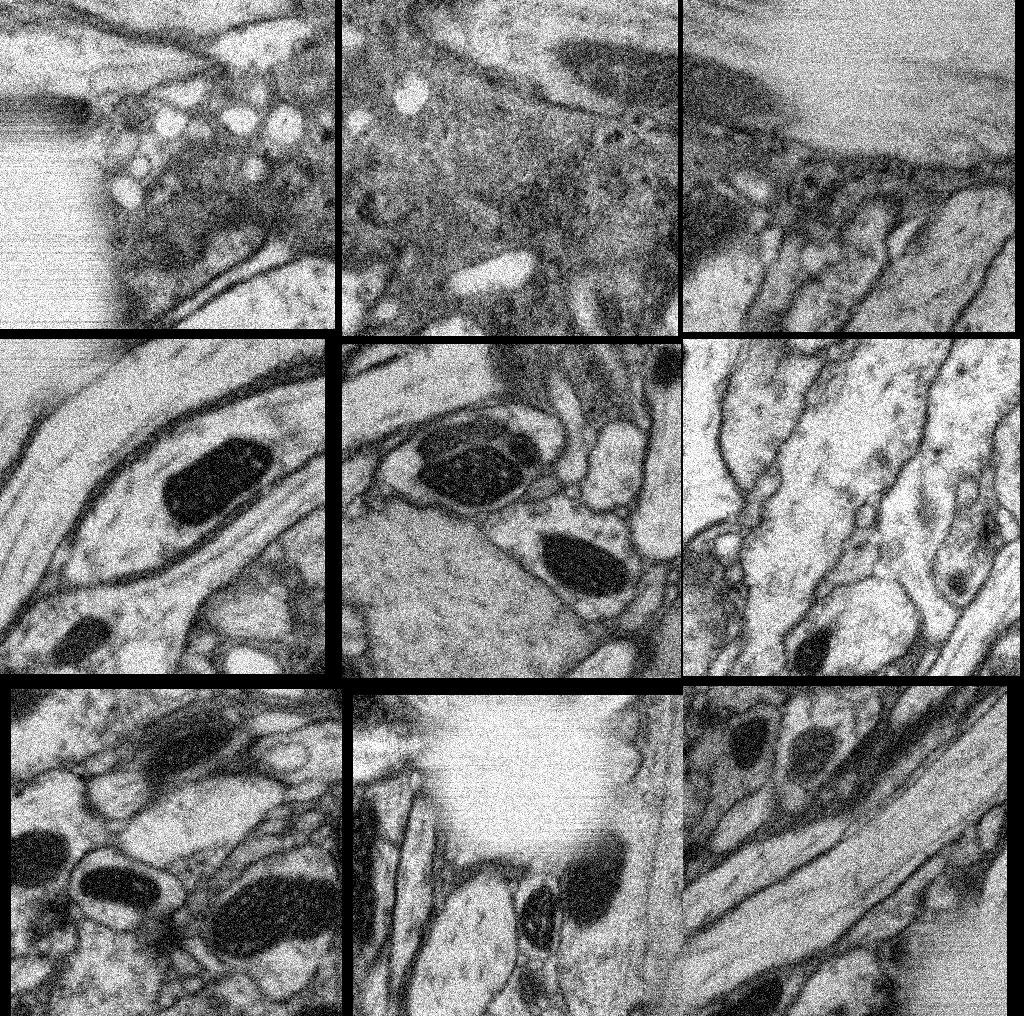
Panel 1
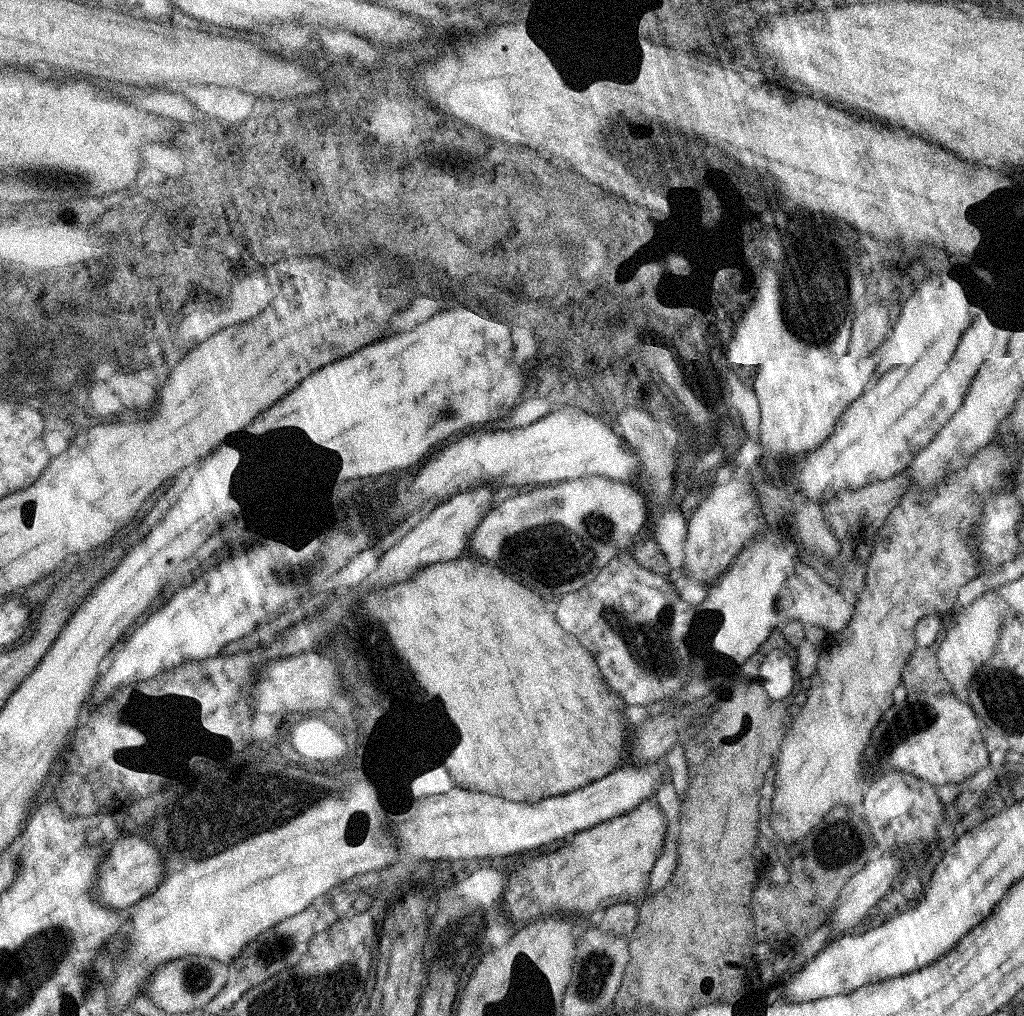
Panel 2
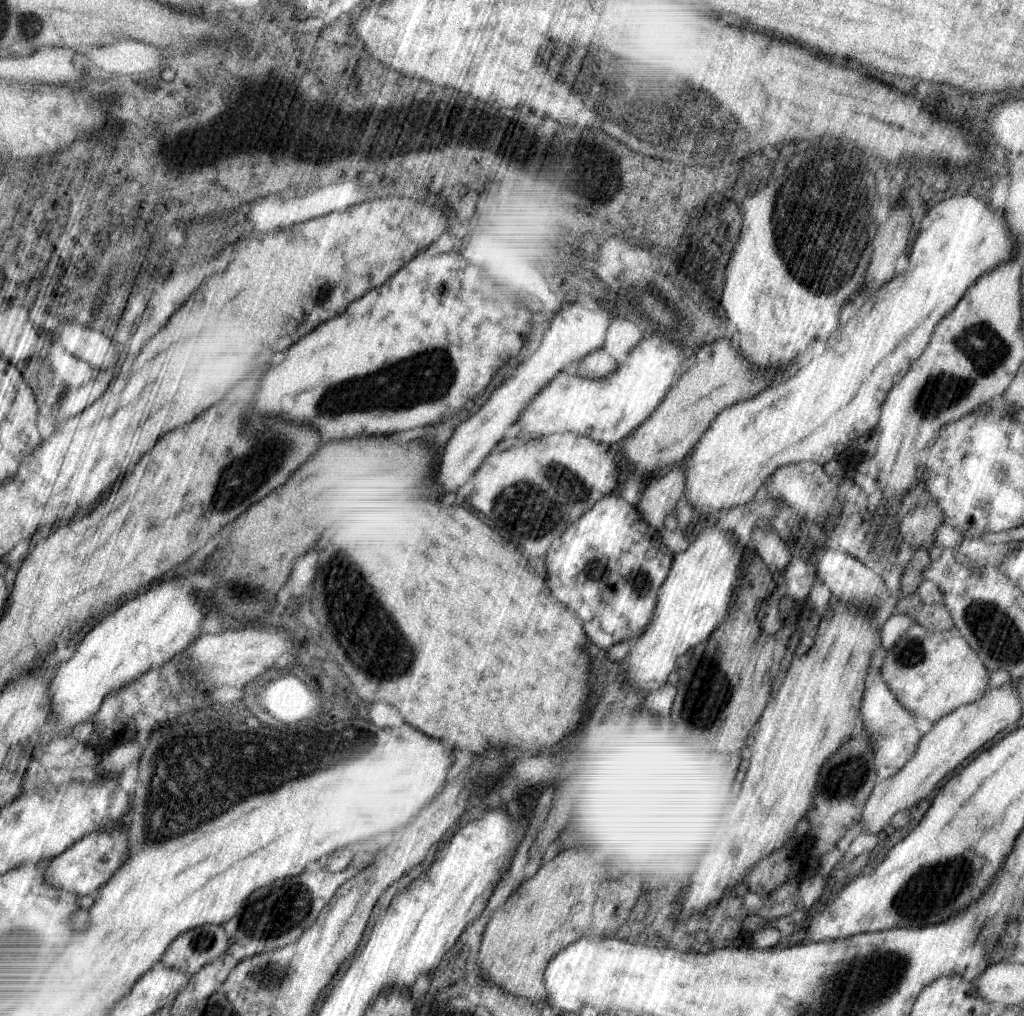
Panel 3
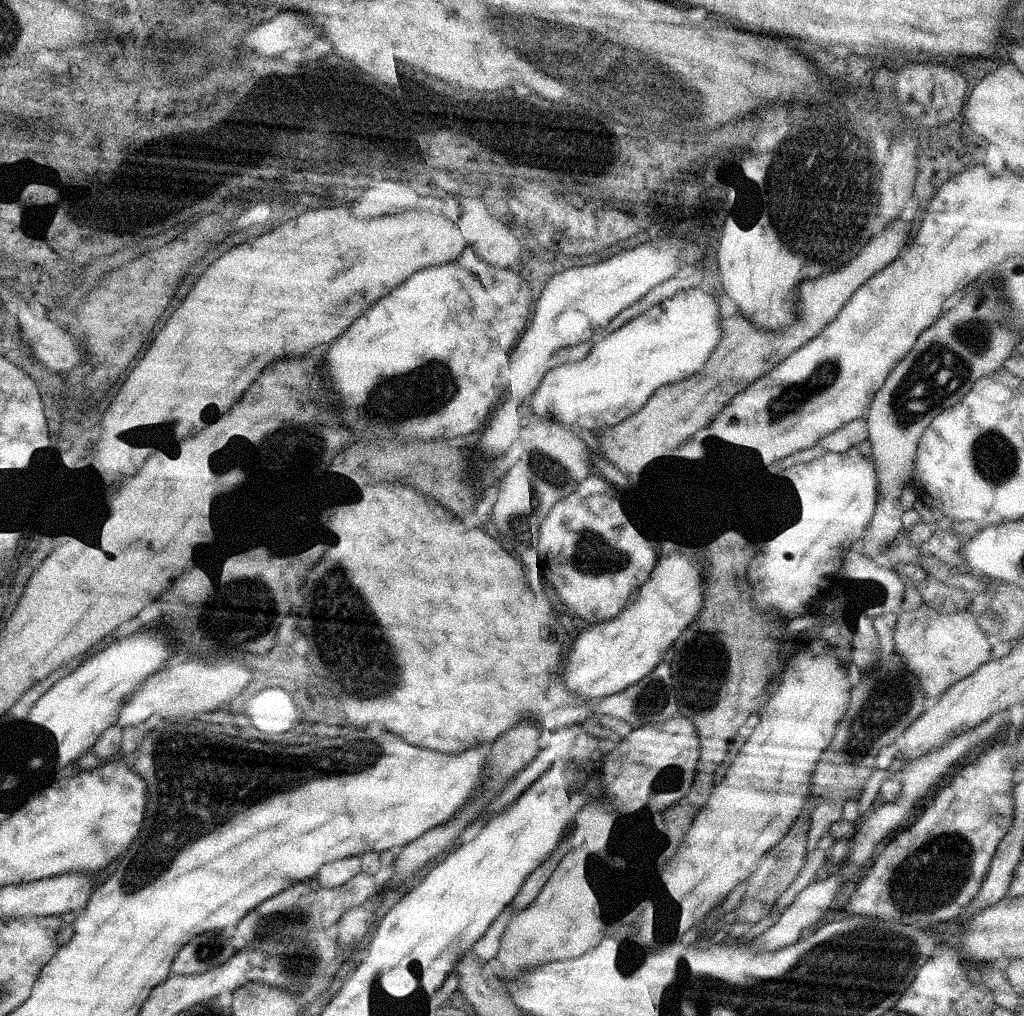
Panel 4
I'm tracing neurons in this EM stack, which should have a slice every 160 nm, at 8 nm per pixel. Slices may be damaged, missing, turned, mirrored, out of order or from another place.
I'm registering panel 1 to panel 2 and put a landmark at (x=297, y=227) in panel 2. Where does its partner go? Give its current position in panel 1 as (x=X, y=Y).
(x=232, y=153)

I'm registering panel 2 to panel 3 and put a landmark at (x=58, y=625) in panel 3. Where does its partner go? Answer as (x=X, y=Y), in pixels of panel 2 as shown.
(x=70, y=652)

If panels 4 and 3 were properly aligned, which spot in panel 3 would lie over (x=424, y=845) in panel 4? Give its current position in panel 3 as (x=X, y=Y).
(x=421, y=830)

